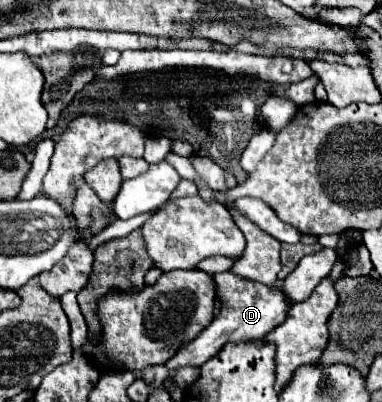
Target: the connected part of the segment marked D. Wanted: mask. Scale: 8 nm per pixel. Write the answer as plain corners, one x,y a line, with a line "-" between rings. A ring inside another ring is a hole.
226,271
222,275
214,275
214,281
218,283
220,297
224,297
218,317
214,317
214,321
204,331
200,331
200,335
196,339
182,345
176,351
176,355
164,363
164,367
168,371
176,371
178,367
200,367
216,351
220,351
220,347
228,341
262,339
268,331
272,331
274,327
284,323
288,309
292,305
280,287
276,287
276,285
268,287
264,283
256,283
256,281
250,281
246,277
234,275
232,271

